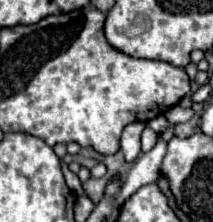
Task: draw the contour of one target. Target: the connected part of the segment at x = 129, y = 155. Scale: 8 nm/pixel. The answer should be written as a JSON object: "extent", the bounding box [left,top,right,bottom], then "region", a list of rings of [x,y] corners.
{"extent":[121,123,147,161],"region":[[[129,123],[129,127],[123,129],[121,135],[121,151],[125,155],[125,161],[135,161],[141,155],[141,131],[147,127],[147,123]]]}

